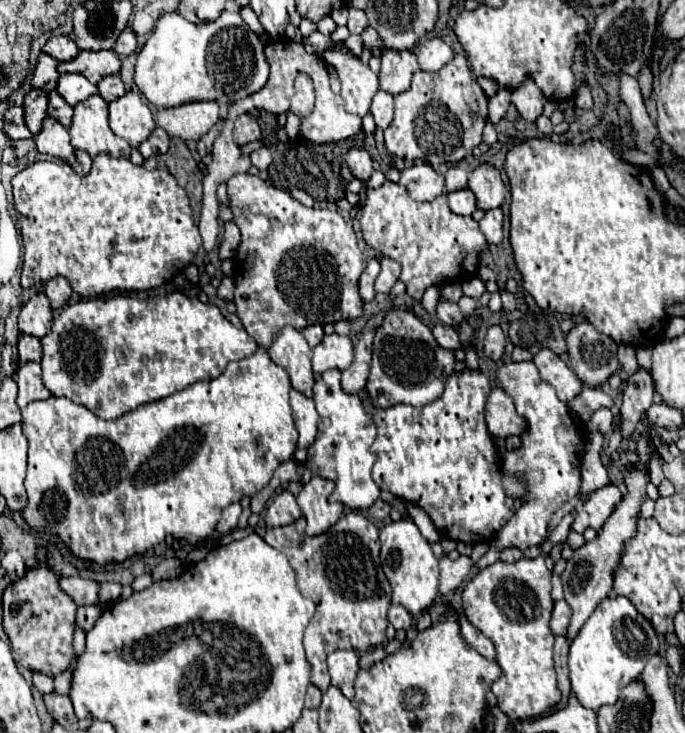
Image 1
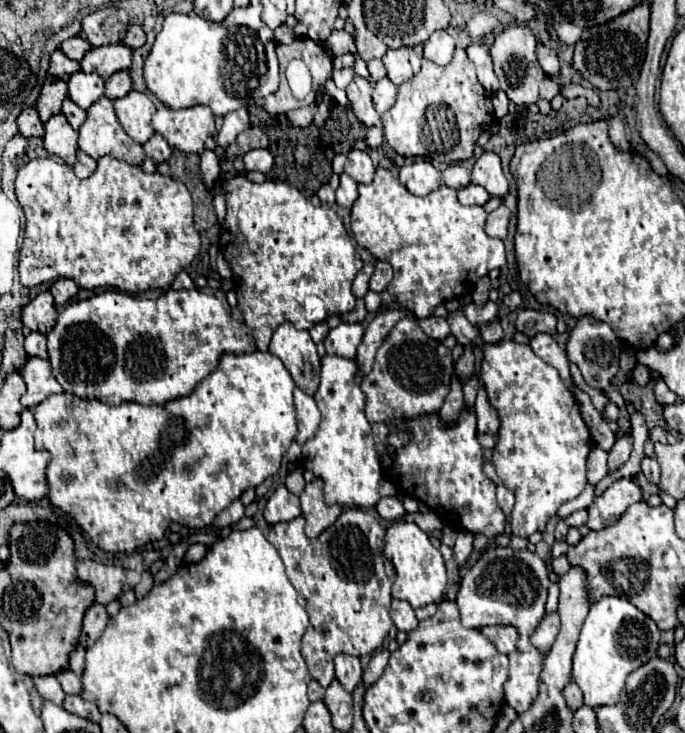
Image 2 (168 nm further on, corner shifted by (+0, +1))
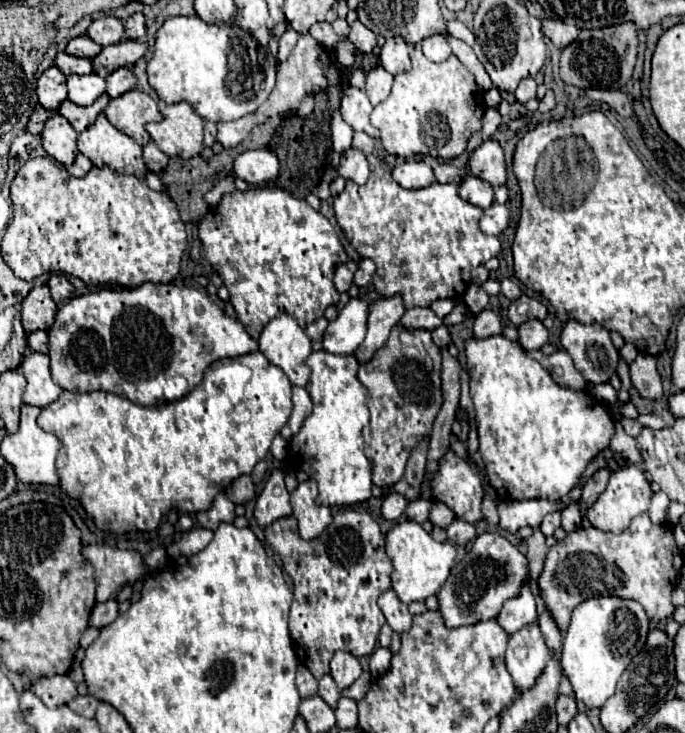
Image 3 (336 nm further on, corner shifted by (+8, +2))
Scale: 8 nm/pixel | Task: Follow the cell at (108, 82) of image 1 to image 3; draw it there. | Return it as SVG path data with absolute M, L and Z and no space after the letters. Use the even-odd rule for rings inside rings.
M118 68L110 76L106 76L106 94L110 98L122 96L124 92L132 90L136 86L136 76L130 68Z

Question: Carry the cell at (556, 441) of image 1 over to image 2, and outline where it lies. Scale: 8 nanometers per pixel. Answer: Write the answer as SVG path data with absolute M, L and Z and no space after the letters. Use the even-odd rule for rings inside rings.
M462 311L450 313L448 323L452 329L452 335L462 345L474 345L480 347L484 353L482 359L482 371L480 379L484 381L484 389L488 395L490 405L500 415L500 429L498 429L498 441L492 449L492 465L496 467L498 477L502 483L514 493L516 503L512 509L512 535L518 537L530 537L536 531L544 531L548 519L556 515L556 509L578 497L586 487L586 459L592 451L594 443L590 437L590 431L580 415L578 403L568 387L564 387L564 381L560 379L558 371L544 363L540 357L534 355L534 351L528 345L516 343L516 341L500 341L500 343L484 343L480 331L476 325L472 325Z

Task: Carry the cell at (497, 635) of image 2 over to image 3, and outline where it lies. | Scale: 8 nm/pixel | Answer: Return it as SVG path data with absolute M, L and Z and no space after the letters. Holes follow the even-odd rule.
M524 586L520 598L512 598L512 600L504 602L504 608L496 620L508 636L518 632L526 624L536 622L538 612L536 612L536 602L534 602L534 596L530 592L530 586Z

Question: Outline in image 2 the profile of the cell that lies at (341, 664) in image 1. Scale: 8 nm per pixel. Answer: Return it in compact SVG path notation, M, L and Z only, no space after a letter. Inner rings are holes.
M342 653L342 655L336 655L334 665L336 665L336 679L342 683L342 687L348 693L352 693L356 689L356 685L362 681L360 659Z

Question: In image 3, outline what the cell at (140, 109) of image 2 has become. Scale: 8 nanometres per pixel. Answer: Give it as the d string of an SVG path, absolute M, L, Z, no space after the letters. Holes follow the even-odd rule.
M130 90L118 98L112 98L104 110L106 118L120 132L128 134L140 146L148 142L146 124L160 120L158 104L140 90Z

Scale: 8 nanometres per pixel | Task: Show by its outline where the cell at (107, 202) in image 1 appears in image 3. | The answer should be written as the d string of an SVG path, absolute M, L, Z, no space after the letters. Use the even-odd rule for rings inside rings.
M32 158L18 170L16 178L12 180L10 196L12 196L12 202L14 202L14 218L12 218L12 222L6 230L6 236L2 240L2 258L12 268L12 272L22 280L30 282L36 276L50 272L50 274L70 274L70 276L80 278L86 284L118 284L118 286L124 286L124 288L138 288L146 282L170 284L180 270L180 260L182 260L182 254L188 246L188 240L186 240L186 228L184 228L184 222L180 220L176 202L172 200L170 192L156 192L156 190L148 188L148 184L144 180L140 180L136 176L118 174L118 172L110 170L108 166L102 166L102 168L94 166L84 178L74 178L66 172L66 168L62 164L58 164L52 158Z

